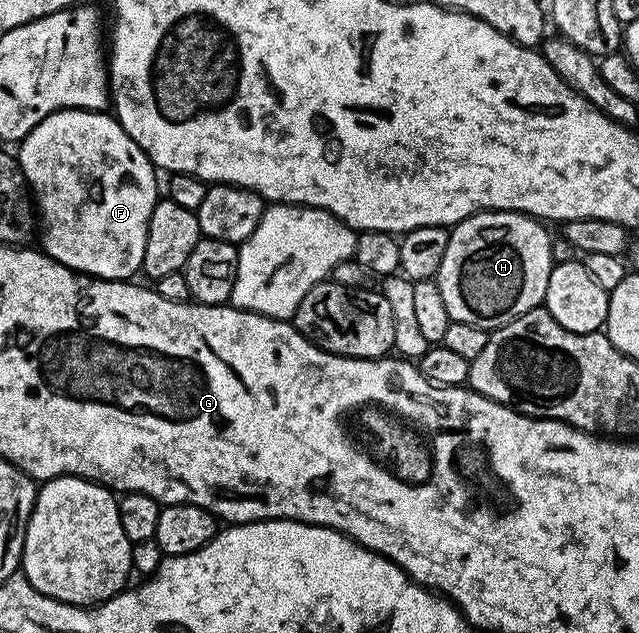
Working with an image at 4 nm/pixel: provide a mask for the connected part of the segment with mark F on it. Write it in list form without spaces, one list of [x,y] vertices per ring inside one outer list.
[[[74,109],[54,111],[52,115],[41,120],[18,144],[17,158],[19,168],[23,171],[30,190],[33,192],[33,199],[37,204],[42,226],[43,223],[47,226],[43,231],[43,244],[41,244],[42,250],[46,254],[50,255],[52,259],[56,259],[61,265],[71,268],[72,271],[90,275],[96,279],[127,281],[132,278],[131,274],[134,271],[138,272],[142,268],[143,258],[145,257],[145,241],[149,229],[149,217],[153,213],[157,202],[157,194],[155,195],[157,168],[151,162],[150,157],[137,145],[137,141],[133,141],[133,137],[129,137],[129,133],[125,133],[125,129],[119,124],[114,114],[104,113],[103,111],[77,111]]]

